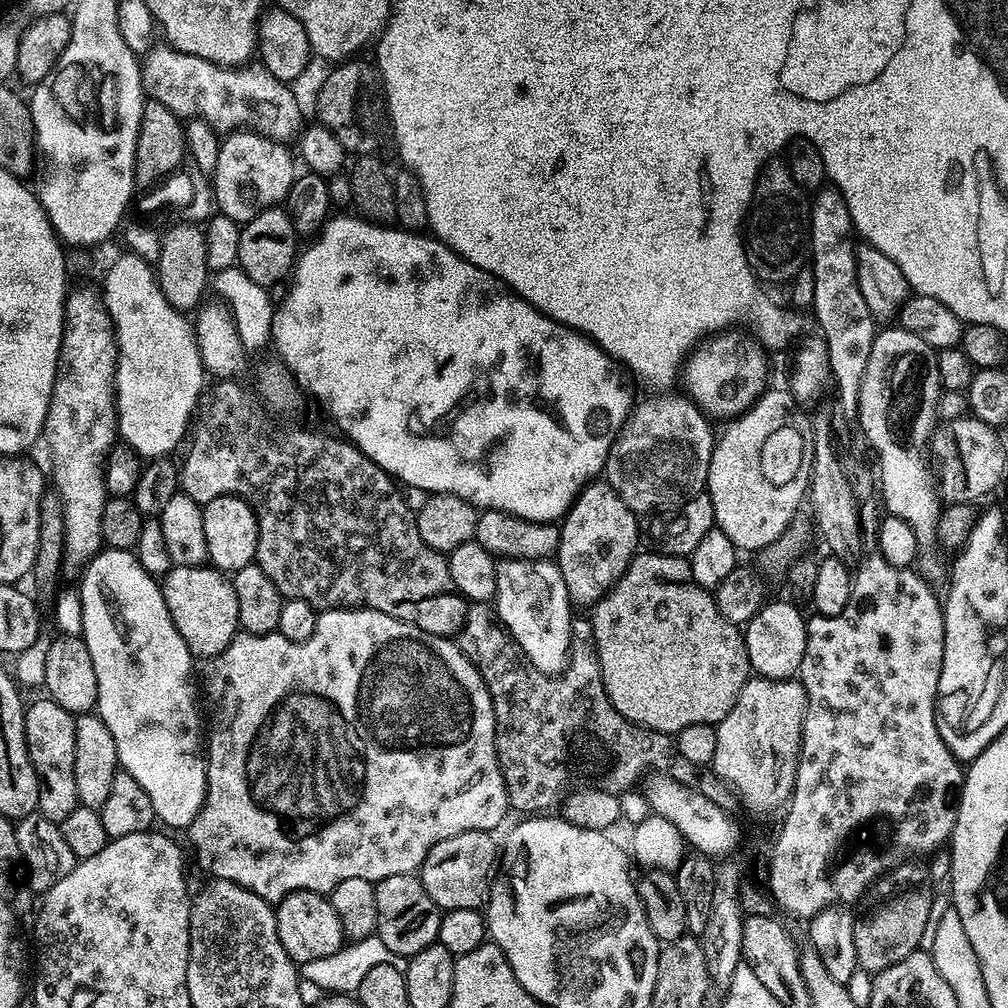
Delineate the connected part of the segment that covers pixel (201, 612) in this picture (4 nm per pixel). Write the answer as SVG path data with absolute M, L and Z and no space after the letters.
M177 564L162 577L162 587L166 610L170 610L170 618L193 657L211 658L230 646L240 628L240 619L238 598L231 579L225 573L211 566Z

